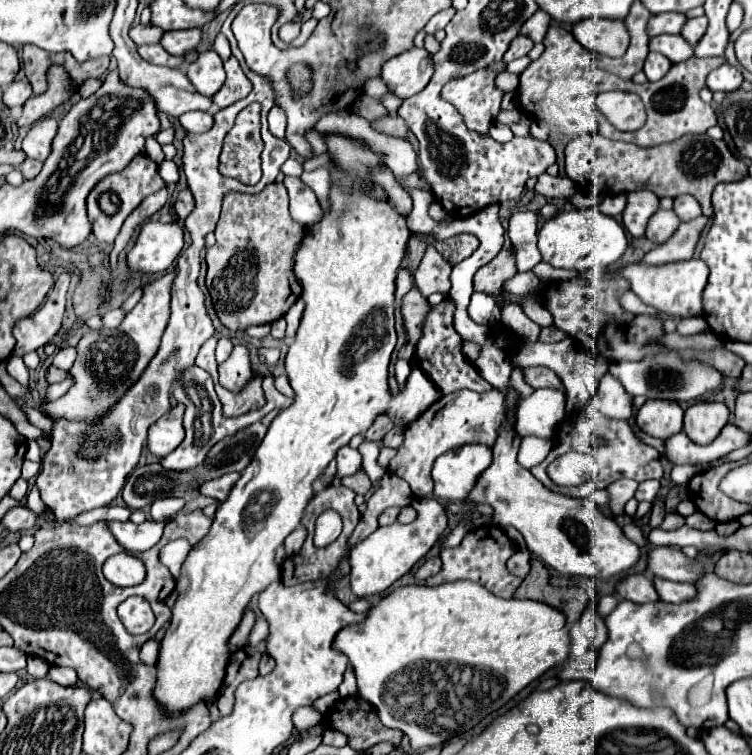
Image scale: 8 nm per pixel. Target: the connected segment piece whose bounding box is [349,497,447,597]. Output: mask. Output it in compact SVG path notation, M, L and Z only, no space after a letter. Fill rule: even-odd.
M415 497L411 505L417 511L417 521L409 525L393 523L387 527L377 527L377 531L373 531L369 537L359 541L351 549L351 591L357 597L383 593L385 589L389 589L399 577L409 573L419 559L423 559L429 553L429 549L439 541L441 533L447 529L447 513L435 497Z

